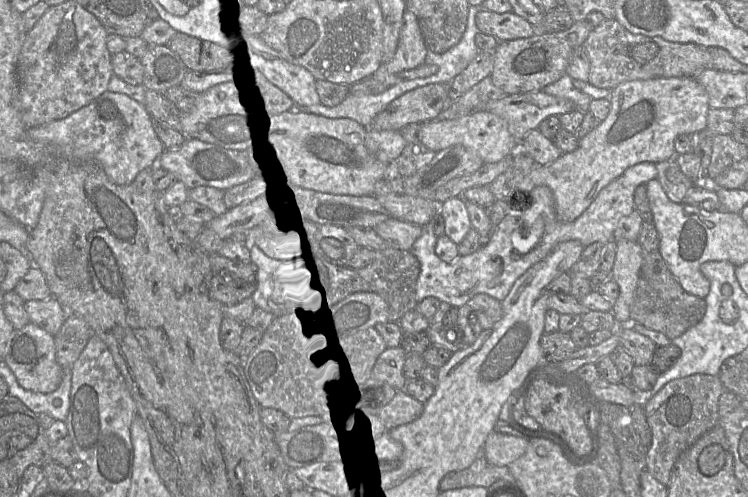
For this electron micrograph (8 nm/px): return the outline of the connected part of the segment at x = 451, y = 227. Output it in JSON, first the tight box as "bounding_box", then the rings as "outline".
{"bounding_box":[439,197,472,245],"outline":[[[453,197],[439,204],[439,213],[445,221],[445,235],[459,245],[472,228],[466,202]]]}

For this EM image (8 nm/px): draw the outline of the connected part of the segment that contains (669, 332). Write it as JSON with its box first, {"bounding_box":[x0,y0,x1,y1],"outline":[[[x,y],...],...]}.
{"bounding_box":[630,250,706,340],"outline":[[[659,250],[644,254],[630,311],[631,323],[640,323],[672,340],[699,323],[703,319],[706,310],[705,299],[690,294],[683,289],[669,270]]]}

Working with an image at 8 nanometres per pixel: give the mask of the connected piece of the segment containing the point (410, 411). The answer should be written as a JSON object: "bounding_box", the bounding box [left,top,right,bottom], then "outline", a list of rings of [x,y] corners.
{"bounding_box":[378,390,423,431],"outline":[[[399,390],[379,409],[378,415],[385,425],[385,430],[388,431],[413,422],[422,414],[423,409],[422,402],[405,390]]]}

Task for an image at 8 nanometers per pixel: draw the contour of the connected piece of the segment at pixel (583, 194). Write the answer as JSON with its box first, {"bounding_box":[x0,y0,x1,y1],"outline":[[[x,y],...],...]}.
{"bounding_box":[517,77,710,222],"outline":[[[671,77],[671,78],[654,78],[648,80],[633,80],[619,84],[611,92],[611,109],[605,120],[599,123],[599,125],[589,132],[585,137],[580,140],[579,147],[570,153],[563,154],[556,161],[548,165],[536,165],[531,172],[525,176],[517,188],[517,192],[527,195],[525,200],[528,200],[530,192],[537,186],[547,186],[553,193],[555,201],[555,209],[557,218],[563,222],[572,222],[577,219],[595,200],[600,191],[609,185],[612,181],[621,176],[628,168],[642,163],[652,162],[659,163],[668,159],[673,159],[676,156],[675,151],[675,139],[681,134],[694,134],[702,130],[707,129],[707,118],[710,110],[709,96],[705,88],[693,77]]]}

